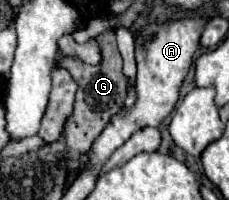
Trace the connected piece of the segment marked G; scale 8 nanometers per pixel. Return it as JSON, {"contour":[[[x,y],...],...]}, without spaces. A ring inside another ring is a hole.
{"contour":[[[104,32],[98,36],[102,52],[104,52],[104,62],[100,66],[90,66],[84,64],[82,60],[76,58],[60,58],[60,66],[64,66],[72,78],[78,82],[78,92],[76,92],[76,102],[74,102],[74,112],[72,116],[66,120],[66,144],[68,150],[62,154],[70,154],[72,158],[78,158],[82,152],[86,152],[92,142],[96,140],[96,136],[100,136],[100,132],[104,130],[104,126],[108,124],[108,120],[122,108],[124,104],[124,96],[126,96],[126,80],[122,74],[122,58],[120,52],[116,48],[116,38],[114,32]]]}

